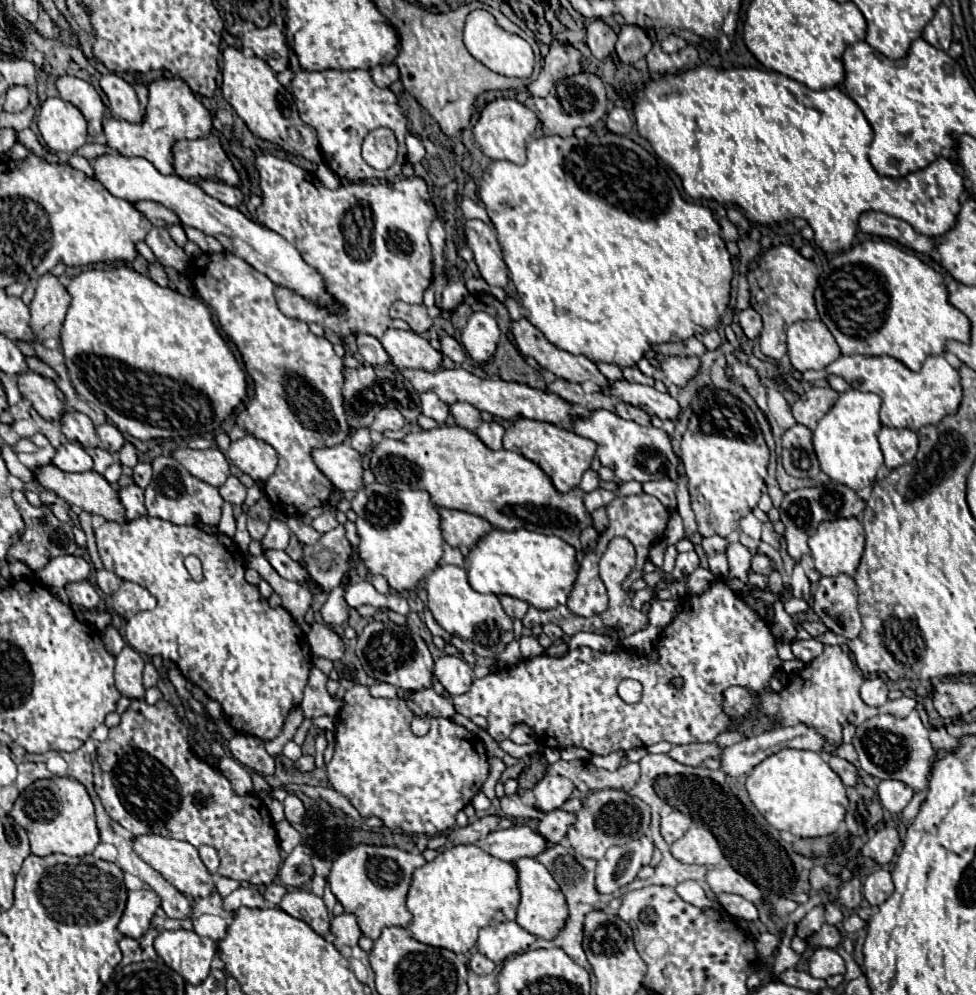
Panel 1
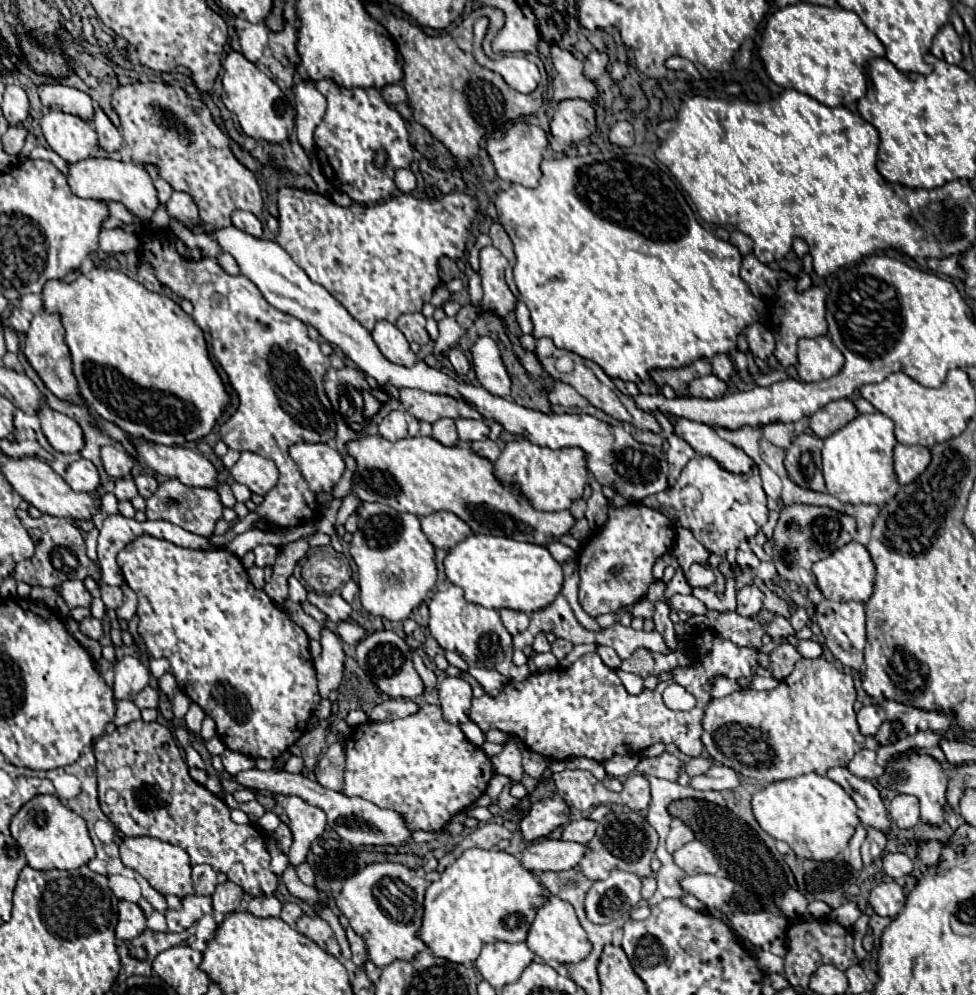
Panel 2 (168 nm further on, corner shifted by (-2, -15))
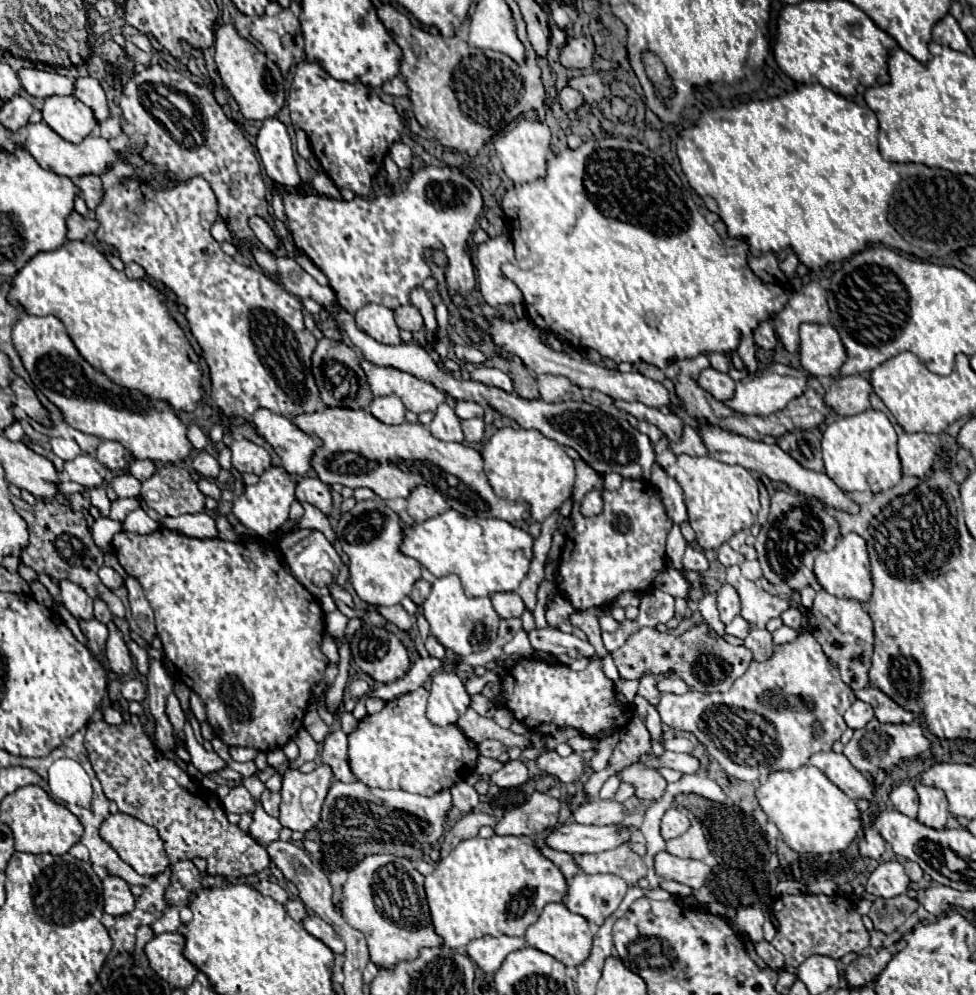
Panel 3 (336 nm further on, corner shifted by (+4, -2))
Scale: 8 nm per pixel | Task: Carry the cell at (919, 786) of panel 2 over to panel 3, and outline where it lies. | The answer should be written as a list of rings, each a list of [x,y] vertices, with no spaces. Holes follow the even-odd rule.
[[[914,784],[918,796],[920,796],[920,810],[918,810],[918,822],[922,822],[924,826],[942,830],[946,826],[946,818],[948,818],[948,802],[942,790],[938,788],[930,788],[930,786],[922,786],[922,784]]]

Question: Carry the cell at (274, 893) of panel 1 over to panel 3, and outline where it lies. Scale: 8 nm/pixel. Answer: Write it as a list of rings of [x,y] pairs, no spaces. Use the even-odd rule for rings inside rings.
[[[290,898],[290,900],[284,904],[284,908],[288,910],[288,914],[290,914],[296,922],[302,922],[302,920],[306,920],[306,918],[310,916],[308,908],[306,908],[300,900],[294,900],[294,898]]]

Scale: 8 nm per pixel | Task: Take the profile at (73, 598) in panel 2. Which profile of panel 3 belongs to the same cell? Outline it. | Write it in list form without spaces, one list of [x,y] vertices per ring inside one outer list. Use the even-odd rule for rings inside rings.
[[[60,580],[60,598],[76,620],[94,618],[94,614],[92,614],[94,600],[78,584],[74,584],[70,580]]]

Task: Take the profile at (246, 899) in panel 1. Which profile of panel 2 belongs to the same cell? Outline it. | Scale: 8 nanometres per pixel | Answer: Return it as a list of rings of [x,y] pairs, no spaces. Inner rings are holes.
[[[260,895],[260,897],[252,897],[248,901],[246,909],[252,915],[256,915],[256,917],[278,917],[280,915],[280,909],[282,909],[282,903],[276,897]]]

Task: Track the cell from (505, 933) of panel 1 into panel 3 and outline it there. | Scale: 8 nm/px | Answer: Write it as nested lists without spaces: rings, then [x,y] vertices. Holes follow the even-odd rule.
[[[484,936],[478,940],[472,940],[468,944],[468,956],[476,962],[476,966],[484,972],[494,972],[500,968],[500,964],[504,962],[504,958],[514,952],[520,950],[526,944],[526,940],[518,938],[518,936]]]

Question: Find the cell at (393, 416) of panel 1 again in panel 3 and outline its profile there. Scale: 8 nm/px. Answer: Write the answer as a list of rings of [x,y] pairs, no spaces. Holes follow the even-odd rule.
[[[382,396],[382,398],[374,398],[370,412],[384,424],[402,424],[406,422],[406,408],[402,404],[402,400],[398,396]]]

